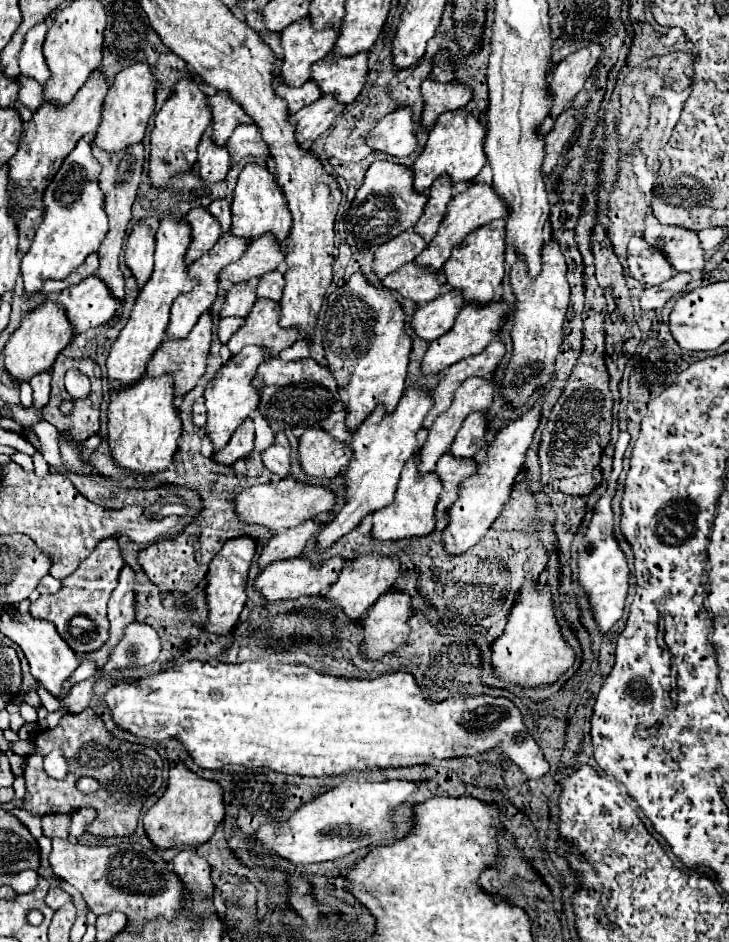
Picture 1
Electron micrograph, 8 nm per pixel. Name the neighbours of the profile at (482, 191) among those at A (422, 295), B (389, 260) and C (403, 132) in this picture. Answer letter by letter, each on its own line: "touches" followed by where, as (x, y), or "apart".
A: touches (427, 266)
B: touches (421, 251)
C: apart

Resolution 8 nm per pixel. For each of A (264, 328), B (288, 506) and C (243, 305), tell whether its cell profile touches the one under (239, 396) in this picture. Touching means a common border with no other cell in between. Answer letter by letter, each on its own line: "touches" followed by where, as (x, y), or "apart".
A: touches (254, 344)
B: apart
C: apart

